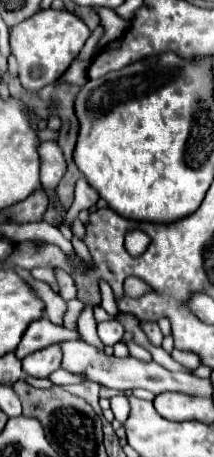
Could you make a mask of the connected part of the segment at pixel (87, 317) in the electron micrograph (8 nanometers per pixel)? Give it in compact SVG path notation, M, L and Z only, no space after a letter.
M84 305L82 313L80 313L80 317L78 317L78 331L80 331L80 335L82 335L82 339L84 339L86 343L90 343L90 345L94 345L94 347L100 347L100 349L104 349L102 341L100 341L100 339L98 339L98 335L96 335L94 307L90 307L90 305Z

